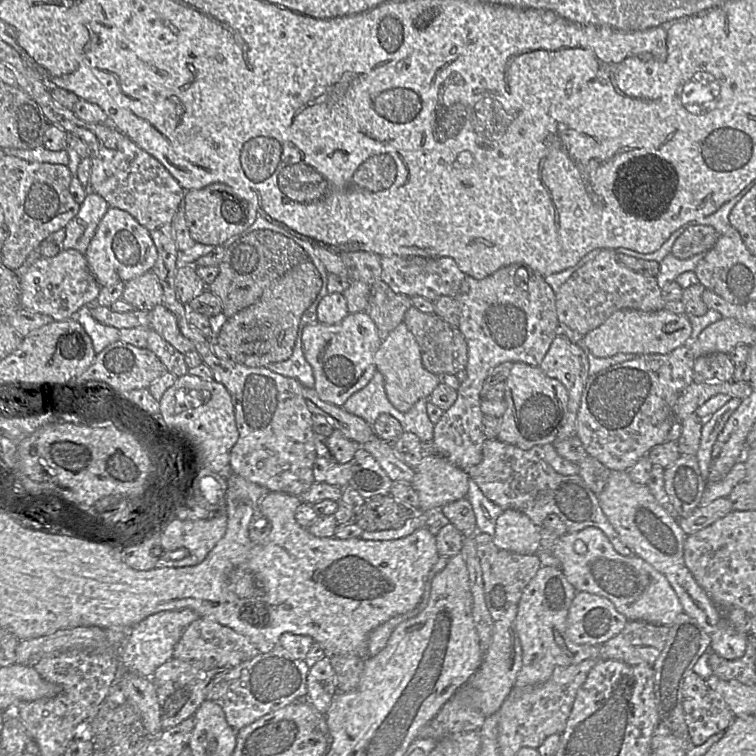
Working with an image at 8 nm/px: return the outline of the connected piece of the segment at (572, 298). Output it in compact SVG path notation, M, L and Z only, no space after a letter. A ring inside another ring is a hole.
M602 249L591 261L576 270L556 294L559 324L585 335L617 310L636 309L653 312L664 309L665 301L656 277L635 272L615 260L616 251Z

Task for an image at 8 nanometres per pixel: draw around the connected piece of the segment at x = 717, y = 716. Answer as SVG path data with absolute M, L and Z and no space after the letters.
M710 688L703 698L685 699L683 710L691 746L702 745L709 737L724 732L736 717L721 694Z

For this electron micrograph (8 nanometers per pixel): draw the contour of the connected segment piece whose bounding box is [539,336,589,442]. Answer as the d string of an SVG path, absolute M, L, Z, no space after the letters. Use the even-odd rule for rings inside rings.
M556 336L539 368L548 377L560 381L568 391L568 411L555 442L575 436L582 392L589 378L588 353L566 337Z

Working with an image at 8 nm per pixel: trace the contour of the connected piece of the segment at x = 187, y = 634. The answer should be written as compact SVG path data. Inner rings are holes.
M198 618L183 632L174 647L173 658L200 661L210 669L216 667L230 669L251 660L259 653L259 650L247 637L217 623L215 620Z

